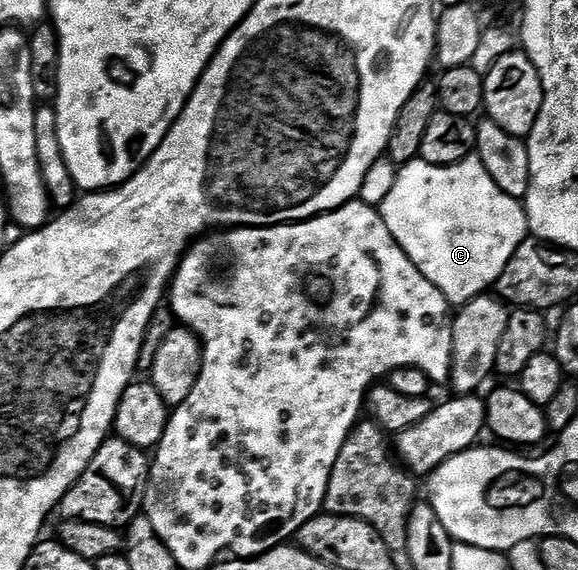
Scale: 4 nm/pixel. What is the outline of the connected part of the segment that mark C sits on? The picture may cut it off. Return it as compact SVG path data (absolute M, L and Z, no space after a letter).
M475 156L450 166L408 162L398 169L395 184L379 209L399 248L453 308L482 297L488 286L496 287L515 248L530 237L524 205L504 194Z

